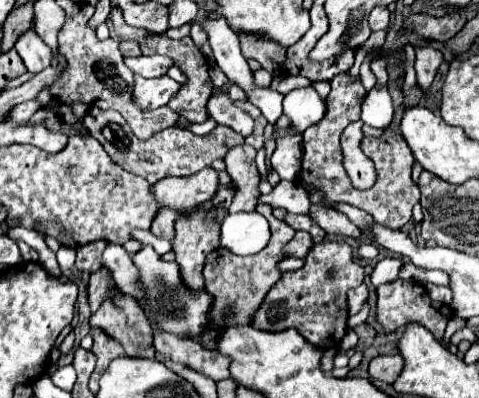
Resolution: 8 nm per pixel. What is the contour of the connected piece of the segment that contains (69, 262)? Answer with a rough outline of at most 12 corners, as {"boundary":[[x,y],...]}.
{"boundary":[[62,247],[56,253],[62,271],[74,265],[76,249]]}

